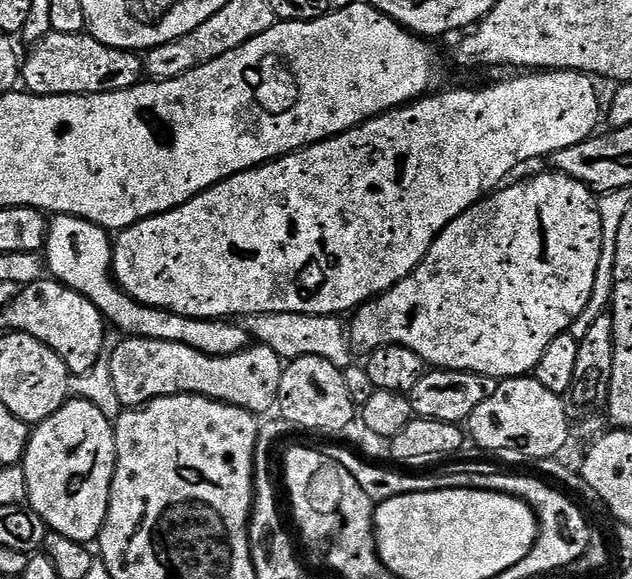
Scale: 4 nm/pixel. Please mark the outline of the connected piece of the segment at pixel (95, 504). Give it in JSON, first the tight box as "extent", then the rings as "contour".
{"extent":[22,398,116,545],"contour":[[[69,398],[50,418],[31,429],[28,448],[24,451],[22,465],[25,472],[27,503],[33,512],[44,520],[45,529],[74,538],[74,542],[91,545],[99,541],[100,531],[106,522],[110,486],[116,469],[116,429],[111,419],[104,417],[105,409],[92,404],[87,398]]]}

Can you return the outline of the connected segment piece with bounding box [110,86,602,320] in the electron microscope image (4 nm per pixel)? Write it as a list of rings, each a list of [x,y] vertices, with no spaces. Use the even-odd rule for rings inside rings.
[[[460,86],[453,87],[451,90],[440,92],[437,96],[433,94],[425,95],[423,98],[414,100],[410,104],[405,104],[403,108],[394,108],[391,112],[383,112],[380,116],[374,116],[364,124],[350,129],[337,136],[332,136],[328,140],[323,140],[317,144],[311,144],[308,148],[299,148],[296,152],[290,152],[287,156],[280,156],[277,160],[269,160],[267,164],[260,164],[257,168],[251,168],[245,172],[234,174],[222,182],[218,182],[212,188],[207,188],[205,192],[200,192],[193,200],[188,200],[179,208],[171,208],[169,212],[160,212],[156,216],[148,216],[145,220],[140,220],[137,224],[123,229],[119,233],[120,237],[115,237],[114,247],[112,249],[112,262],[110,271],[117,284],[139,304],[146,304],[149,308],[158,308],[166,312],[171,312],[178,316],[189,316],[199,320],[219,320],[221,318],[243,318],[253,316],[254,314],[274,314],[275,312],[289,312],[290,314],[314,315],[314,316],[333,316],[345,312],[351,313],[362,304],[369,300],[375,300],[376,297],[389,292],[402,278],[406,278],[420,264],[421,258],[428,253],[428,247],[432,245],[432,239],[444,229],[444,227],[454,218],[458,218],[473,204],[483,200],[485,195],[493,190],[499,189],[501,185],[509,179],[508,175],[515,170],[519,164],[524,164],[527,160],[534,160],[538,156],[550,158],[558,150],[566,150],[566,146],[574,146],[578,142],[587,140],[589,136],[597,131],[596,123],[602,120],[602,104],[480,104],[480,96],[455,96],[460,94]]]

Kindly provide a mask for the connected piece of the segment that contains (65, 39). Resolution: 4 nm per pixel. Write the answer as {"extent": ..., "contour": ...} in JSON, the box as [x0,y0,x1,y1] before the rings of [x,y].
{"extent":[22,31,145,96],"contour":[[[50,31],[29,48],[22,60],[22,84],[33,96],[93,96],[133,88],[145,79],[144,61],[135,51],[111,48],[87,34]]]}

